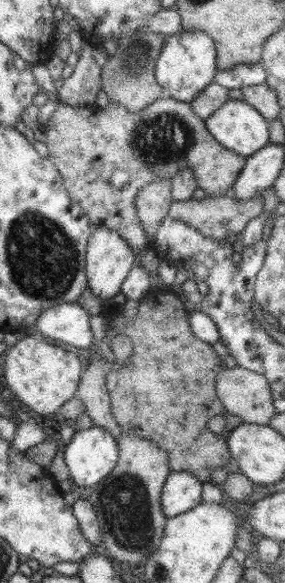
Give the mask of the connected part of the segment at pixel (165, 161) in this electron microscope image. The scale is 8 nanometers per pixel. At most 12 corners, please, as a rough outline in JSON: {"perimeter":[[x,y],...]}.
{"perimeter":[[169,96],[59,101],[48,159],[93,229],[148,242],[144,186],[188,166],[211,197],[246,157]]}

